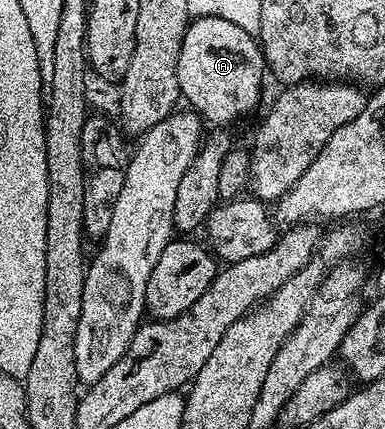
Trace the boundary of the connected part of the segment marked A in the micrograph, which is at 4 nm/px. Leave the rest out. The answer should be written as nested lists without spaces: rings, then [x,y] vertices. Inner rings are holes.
[[[196,17],[188,24],[185,39],[181,43],[181,55],[177,59],[177,83],[182,100],[188,101],[191,104],[188,106],[198,113],[204,122],[212,121],[212,126],[215,127],[231,127],[234,121],[239,121],[246,113],[253,112],[259,105],[259,96],[263,93],[263,73],[265,77],[263,51],[258,40],[249,31],[241,31],[241,27],[237,27],[237,23],[229,23],[229,19],[221,19],[220,17]]]

